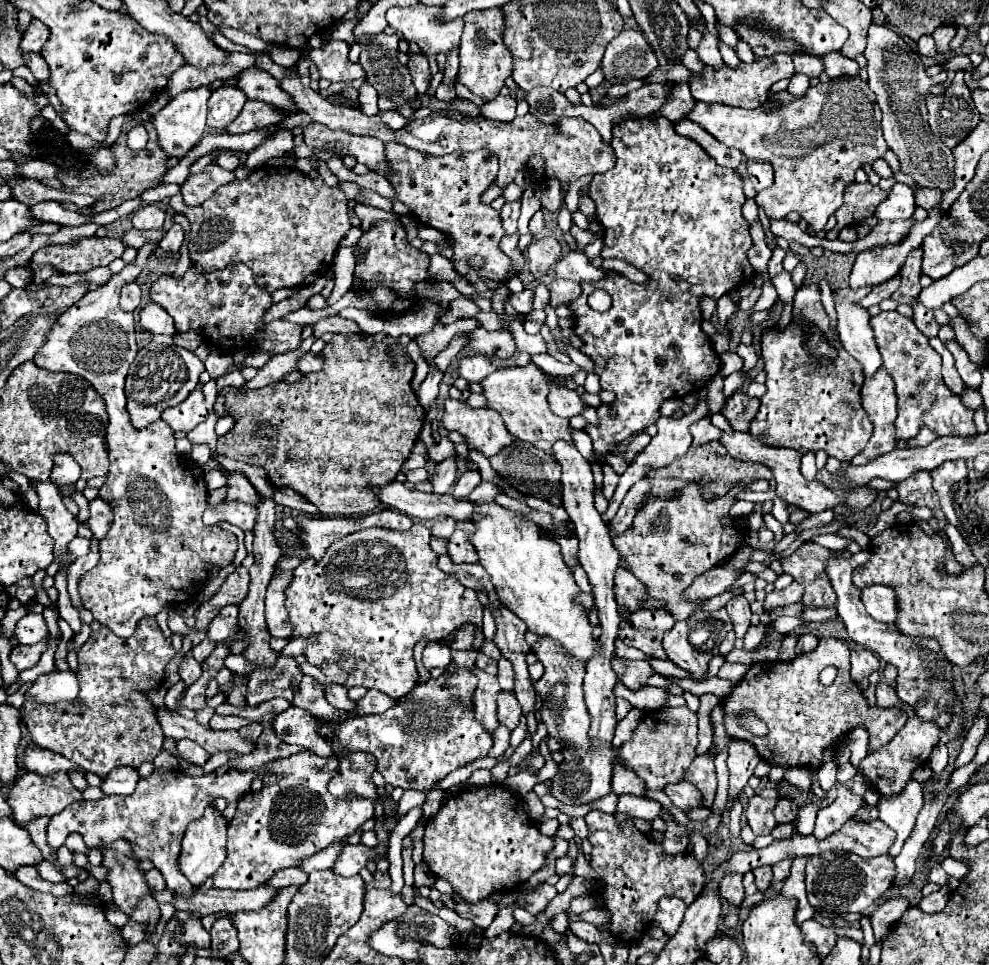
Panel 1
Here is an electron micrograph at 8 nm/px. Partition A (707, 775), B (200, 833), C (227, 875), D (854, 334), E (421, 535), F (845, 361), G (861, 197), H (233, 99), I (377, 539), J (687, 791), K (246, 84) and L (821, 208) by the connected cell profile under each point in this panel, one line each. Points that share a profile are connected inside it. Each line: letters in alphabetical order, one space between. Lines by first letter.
A
B
C
D
E I
F
G
H
J
K
L

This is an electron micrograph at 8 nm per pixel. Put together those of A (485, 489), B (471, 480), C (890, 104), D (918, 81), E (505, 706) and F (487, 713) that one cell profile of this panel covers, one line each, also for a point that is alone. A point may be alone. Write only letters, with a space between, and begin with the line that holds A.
A
B
C D
E
F

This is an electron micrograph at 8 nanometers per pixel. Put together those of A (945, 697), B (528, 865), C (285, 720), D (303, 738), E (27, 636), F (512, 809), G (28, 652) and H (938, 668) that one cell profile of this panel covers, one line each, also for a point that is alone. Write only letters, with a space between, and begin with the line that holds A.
A H
B F
C D
E
G

